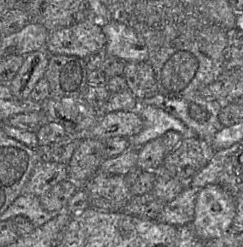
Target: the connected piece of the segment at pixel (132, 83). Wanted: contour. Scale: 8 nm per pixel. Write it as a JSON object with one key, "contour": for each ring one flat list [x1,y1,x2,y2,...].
{"contour":[[148,61,126,63,123,76,127,89,139,101,150,99,158,93,154,71]]}

